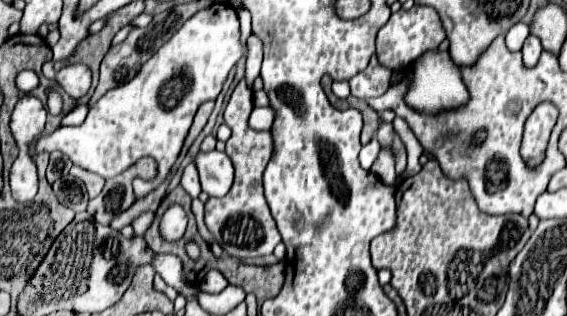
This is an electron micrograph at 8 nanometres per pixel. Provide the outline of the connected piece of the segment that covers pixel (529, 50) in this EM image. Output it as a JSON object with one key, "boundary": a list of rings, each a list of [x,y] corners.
{"boundary":[[[530,35],[524,41],[524,47],[522,47],[522,55],[524,55],[526,67],[534,67],[534,63],[538,63],[540,53],[542,53],[542,45],[538,43],[538,39],[534,39],[534,35]]]}

